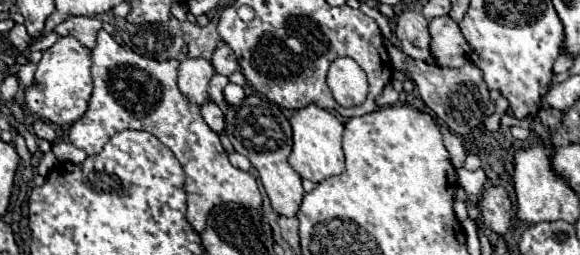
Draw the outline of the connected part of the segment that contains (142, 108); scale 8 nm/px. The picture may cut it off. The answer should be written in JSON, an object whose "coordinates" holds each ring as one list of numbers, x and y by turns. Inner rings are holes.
{"coordinates":[[106,30,98,32,96,46,92,48,92,80,94,92,84,118,76,120,70,128,70,142,86,154,98,154,102,146,122,130,146,130,168,146,186,172,188,190,188,222,198,234,204,232,208,212,222,202,238,202,244,206,260,208,262,194,256,178,230,164,218,134,204,122,200,108,192,106,176,86,178,62,156,62,120,46]]}

